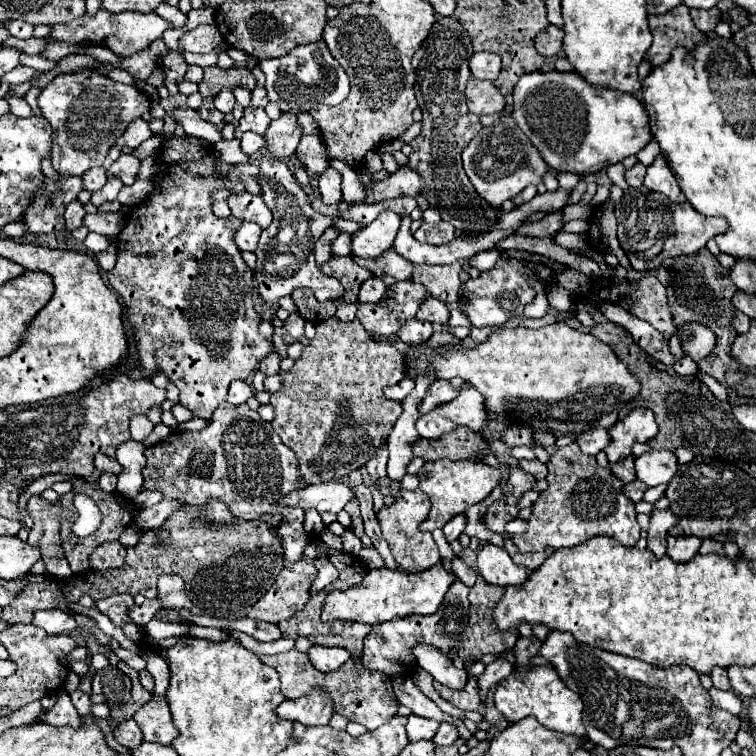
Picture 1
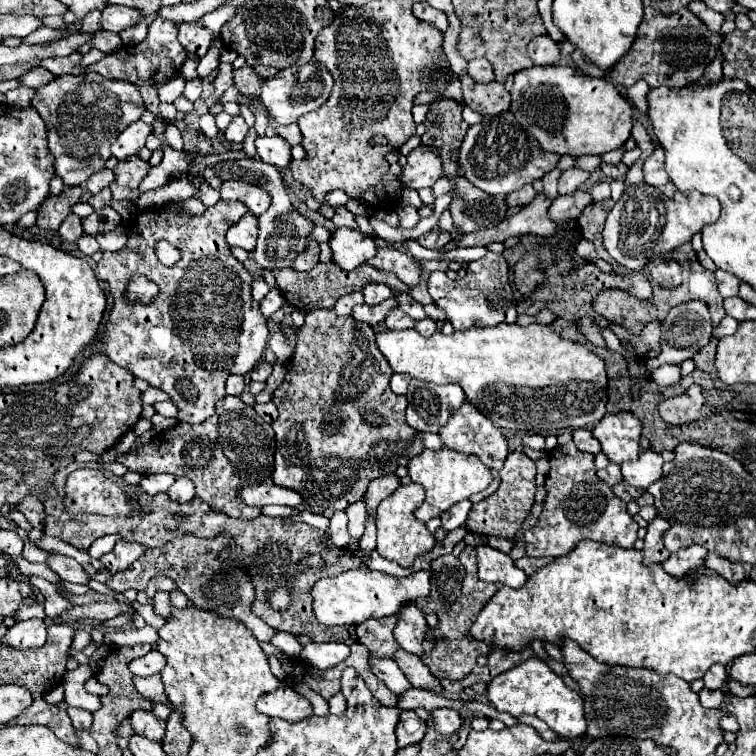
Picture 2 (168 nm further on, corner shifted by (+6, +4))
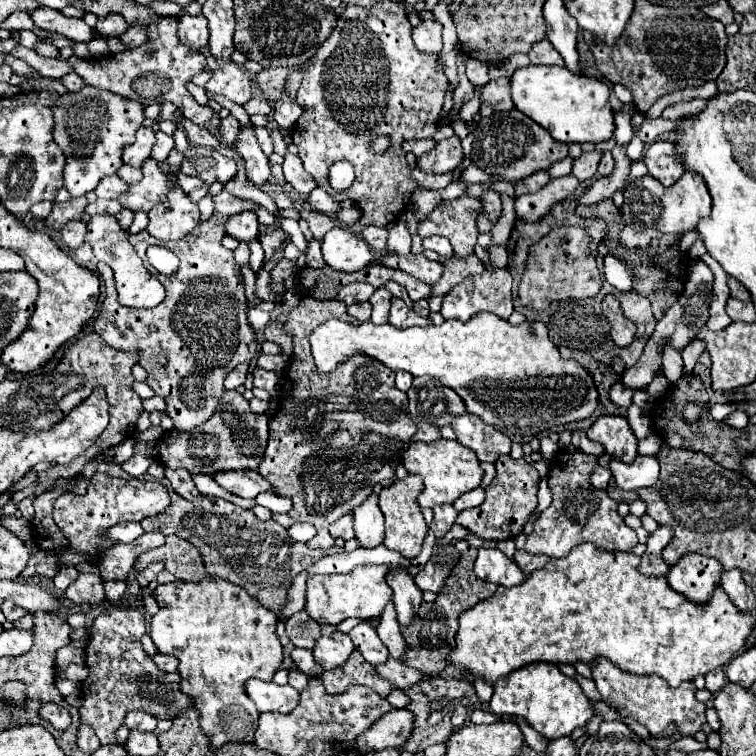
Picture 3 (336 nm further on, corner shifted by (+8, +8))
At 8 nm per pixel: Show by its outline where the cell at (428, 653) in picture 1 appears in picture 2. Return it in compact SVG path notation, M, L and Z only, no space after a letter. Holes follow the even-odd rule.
M406 604L400 610L400 620L394 628L394 636L396 642L410 654L422 656L424 654L424 642L426 642L426 632L428 632L428 624L424 614L414 606L414 604Z

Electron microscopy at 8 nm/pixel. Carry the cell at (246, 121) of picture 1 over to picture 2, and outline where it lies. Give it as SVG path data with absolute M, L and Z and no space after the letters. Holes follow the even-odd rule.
M234 116L234 118L232 118L232 122L230 122L230 126L226 128L224 136L226 136L226 140L228 140L228 142L242 144L242 142L244 142L244 138L248 136L248 132L250 132L250 126L244 122L244 118L242 118L242 116Z

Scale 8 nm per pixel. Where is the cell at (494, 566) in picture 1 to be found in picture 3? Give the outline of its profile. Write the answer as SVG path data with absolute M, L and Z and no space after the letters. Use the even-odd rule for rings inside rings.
M480 548L478 560L474 564L474 574L480 580L488 580L500 586L518 586L526 580L526 574L514 564L512 558L502 554L500 550L488 550Z

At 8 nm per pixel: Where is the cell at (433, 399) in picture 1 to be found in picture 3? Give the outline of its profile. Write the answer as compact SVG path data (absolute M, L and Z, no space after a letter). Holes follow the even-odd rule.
M430 376L414 378L414 384L406 394L410 400L410 406L408 406L410 416L422 422L446 426L454 416L466 412L462 398L452 388L442 386L438 380Z

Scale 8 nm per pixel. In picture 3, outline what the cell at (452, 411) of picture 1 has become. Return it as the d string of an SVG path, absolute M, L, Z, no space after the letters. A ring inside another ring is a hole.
M466 412L462 416L456 416L452 420L452 426L456 430L456 440L474 450L478 460L482 462L494 462L498 456L510 454L512 440L496 428L484 424L474 414Z

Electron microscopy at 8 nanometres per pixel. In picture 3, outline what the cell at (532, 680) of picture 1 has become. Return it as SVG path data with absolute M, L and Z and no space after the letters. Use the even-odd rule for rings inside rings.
M530 664L518 668L508 678L494 684L494 694L490 700L490 710L498 716L520 716L536 732L548 740L570 736L576 728L584 728L594 716L594 706L584 696L580 684L574 678L564 676L556 664Z

